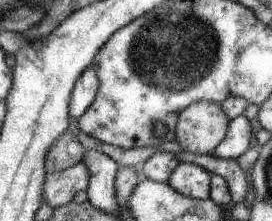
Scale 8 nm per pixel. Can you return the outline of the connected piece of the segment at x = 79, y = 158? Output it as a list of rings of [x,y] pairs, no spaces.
[[[67,130],[48,151],[47,174],[63,171],[83,162],[85,154],[85,147],[79,143],[79,139],[73,133]]]

